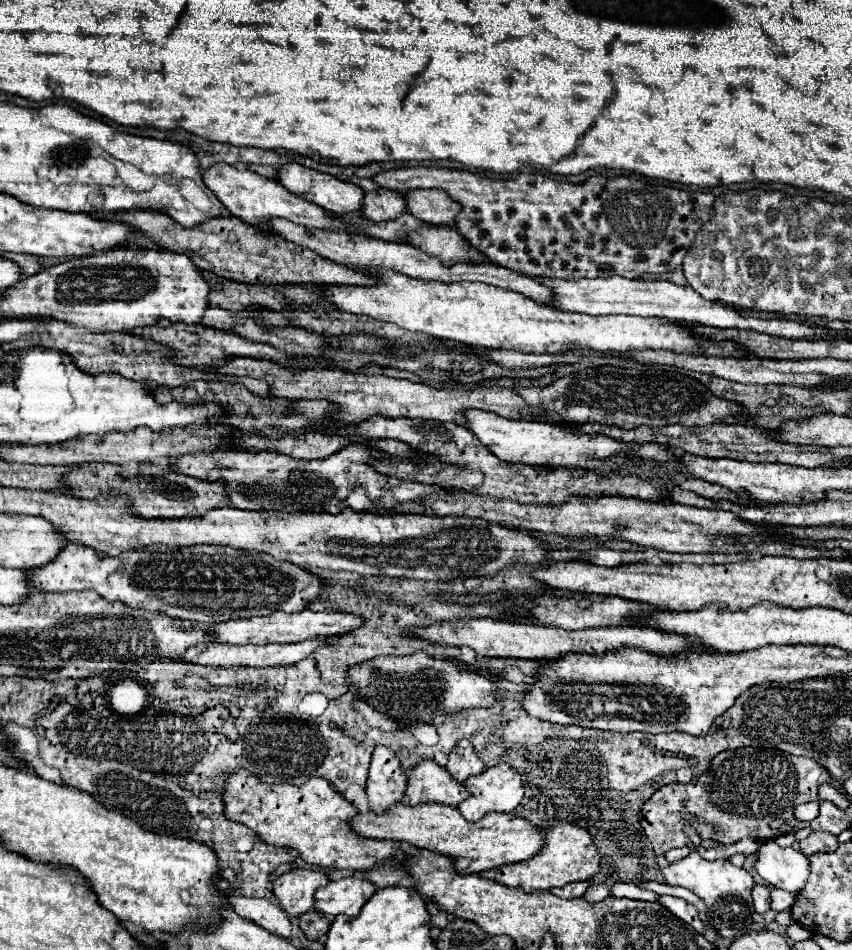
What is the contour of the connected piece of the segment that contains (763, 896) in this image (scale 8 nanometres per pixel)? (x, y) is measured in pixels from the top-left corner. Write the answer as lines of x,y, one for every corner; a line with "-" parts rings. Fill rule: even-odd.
756,884
752,890
752,898
754,898
754,906
758,914
764,914
770,910
770,888
768,886

